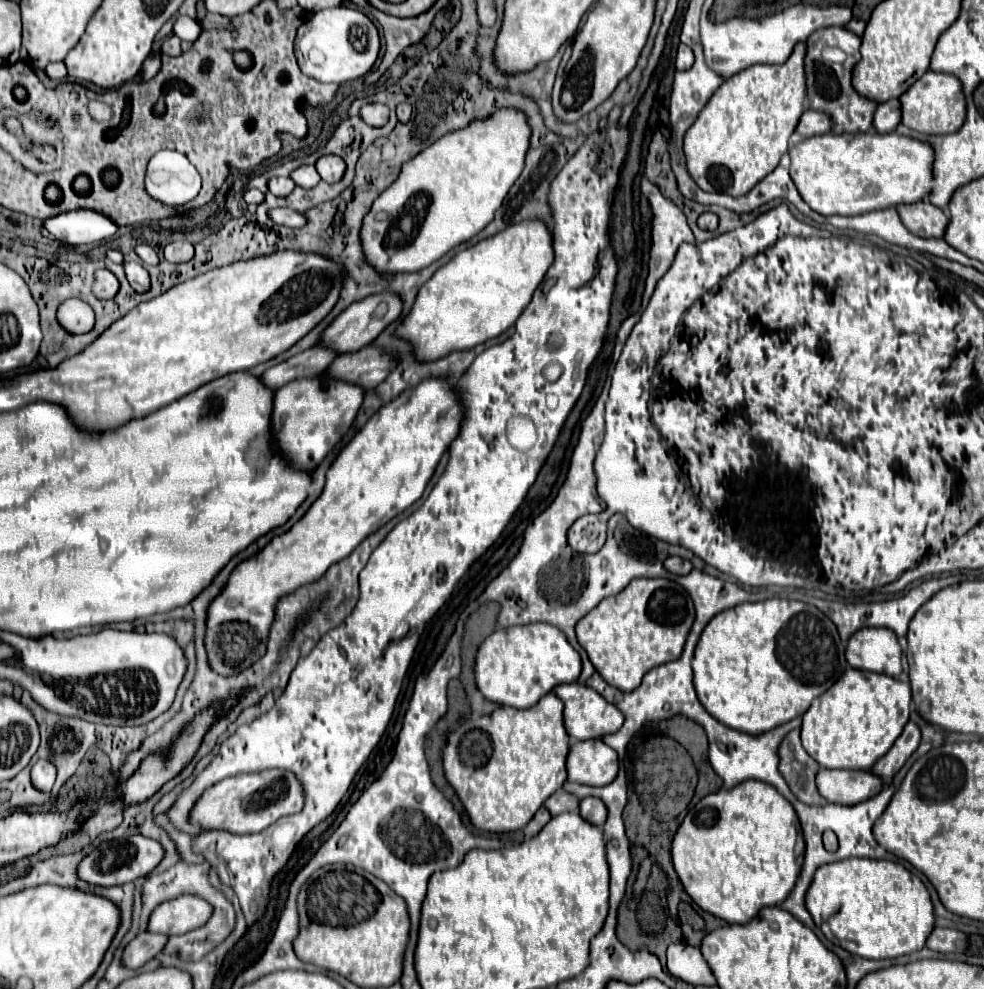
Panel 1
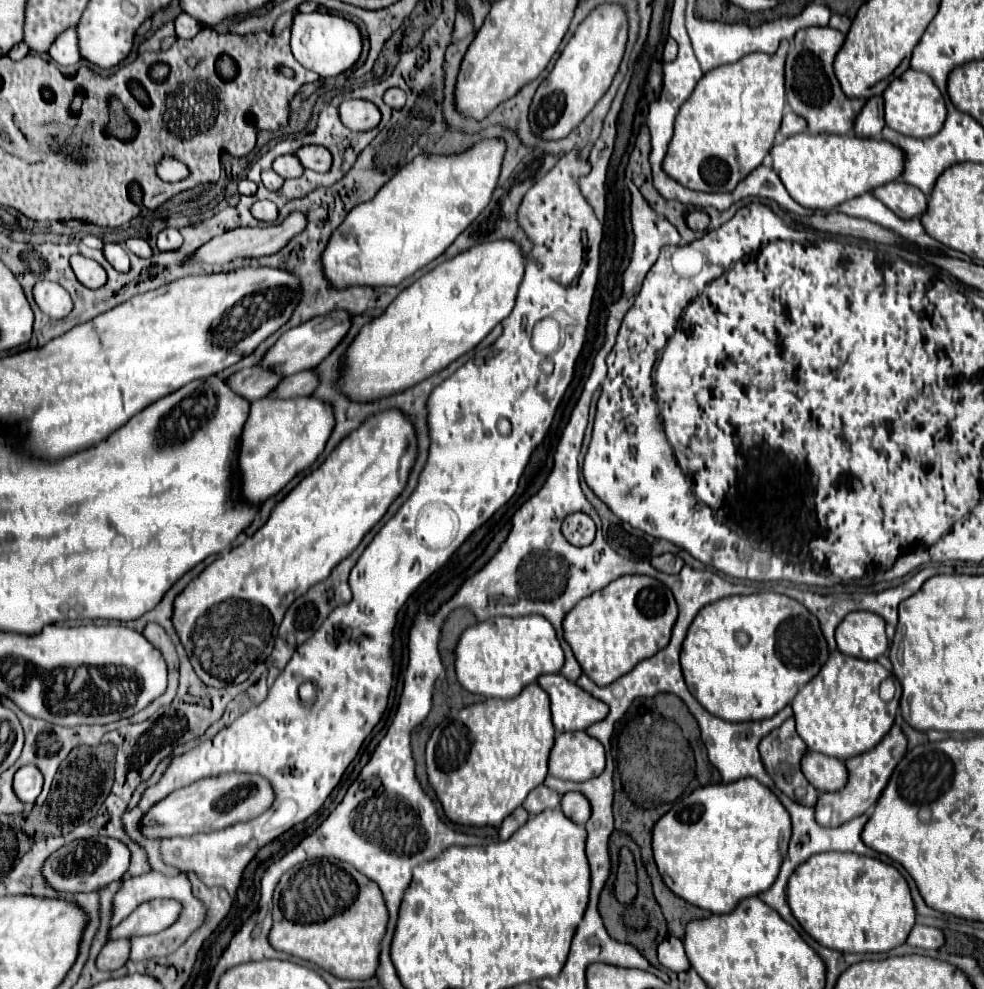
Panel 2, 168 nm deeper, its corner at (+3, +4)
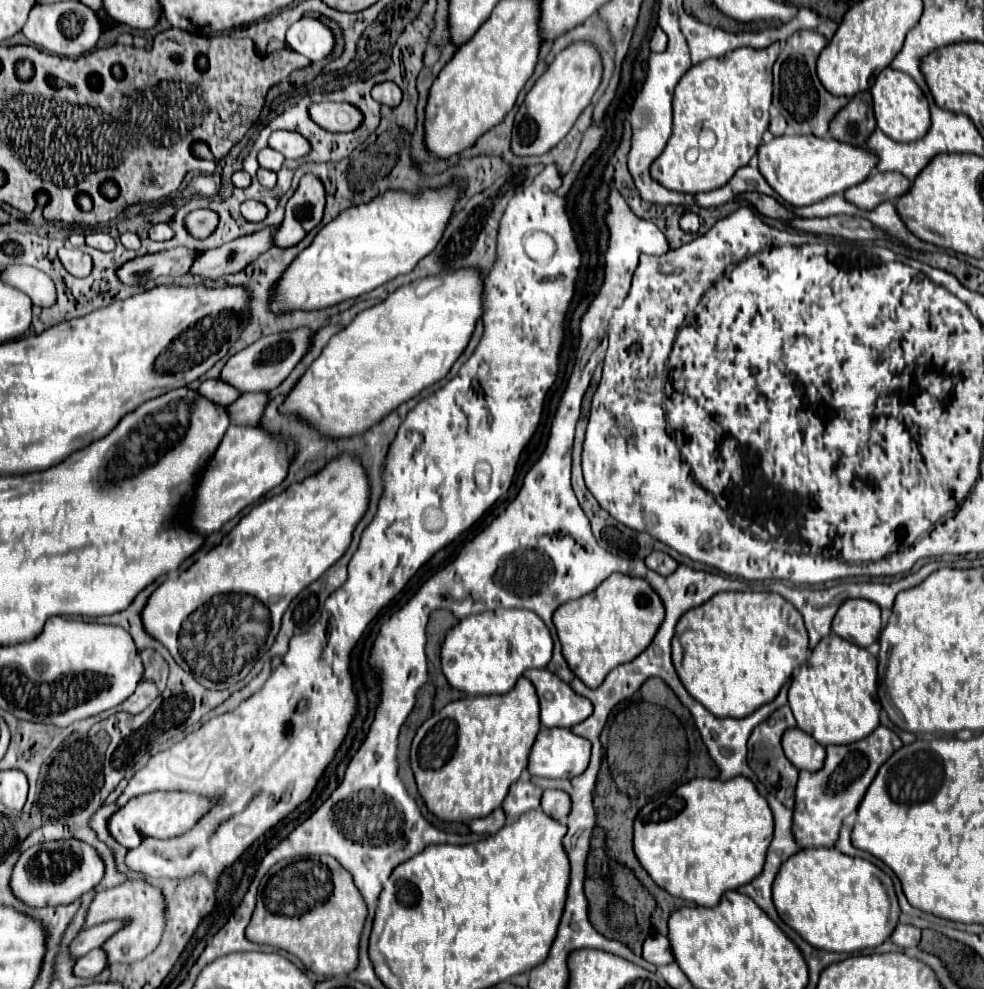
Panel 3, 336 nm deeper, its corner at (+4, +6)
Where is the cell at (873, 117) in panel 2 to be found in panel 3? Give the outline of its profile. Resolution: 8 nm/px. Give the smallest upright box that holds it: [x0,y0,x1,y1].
[830,91,876,147]

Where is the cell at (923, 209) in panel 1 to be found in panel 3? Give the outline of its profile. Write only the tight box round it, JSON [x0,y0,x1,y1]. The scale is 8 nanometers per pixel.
[844,173,910,211]

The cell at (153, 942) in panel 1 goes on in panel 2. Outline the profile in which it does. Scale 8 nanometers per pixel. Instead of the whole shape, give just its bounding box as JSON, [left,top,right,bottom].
[97,939,131,971]

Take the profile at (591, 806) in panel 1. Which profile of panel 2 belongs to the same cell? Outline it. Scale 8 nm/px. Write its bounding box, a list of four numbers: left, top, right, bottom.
[561,793,591,825]

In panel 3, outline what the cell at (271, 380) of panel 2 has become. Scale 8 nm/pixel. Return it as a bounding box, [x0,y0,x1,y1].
[198,379,240,405]

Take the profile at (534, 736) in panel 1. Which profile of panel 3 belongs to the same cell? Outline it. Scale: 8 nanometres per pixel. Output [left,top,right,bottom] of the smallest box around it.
[410,677,538,823]

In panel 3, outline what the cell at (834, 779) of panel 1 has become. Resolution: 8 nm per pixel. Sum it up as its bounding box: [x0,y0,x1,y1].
[782,727,826,771]

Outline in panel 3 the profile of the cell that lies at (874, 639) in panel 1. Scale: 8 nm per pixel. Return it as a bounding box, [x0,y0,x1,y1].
[832,599,880,647]

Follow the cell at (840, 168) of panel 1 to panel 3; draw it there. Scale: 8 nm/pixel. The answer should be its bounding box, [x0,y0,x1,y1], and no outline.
[758,135,878,207]

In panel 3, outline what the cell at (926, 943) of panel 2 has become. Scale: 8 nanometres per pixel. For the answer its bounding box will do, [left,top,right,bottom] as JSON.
[890,925,920,947]

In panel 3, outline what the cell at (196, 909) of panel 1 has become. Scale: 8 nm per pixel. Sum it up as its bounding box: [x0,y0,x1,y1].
[70,921,124,959]

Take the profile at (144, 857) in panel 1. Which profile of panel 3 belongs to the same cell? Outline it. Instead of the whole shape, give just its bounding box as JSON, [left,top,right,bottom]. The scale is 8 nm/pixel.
[10,839,104,909]

